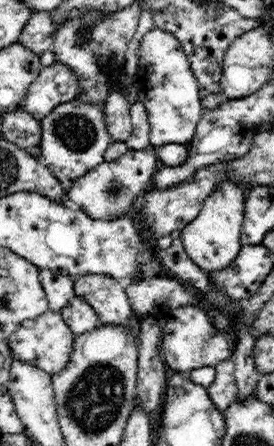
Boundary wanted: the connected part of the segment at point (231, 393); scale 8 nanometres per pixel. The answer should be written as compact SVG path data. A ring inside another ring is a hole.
M225 359L215 365L215 368L216 377L206 388L210 398L214 401L214 406L218 407L218 410L224 411L236 400L236 393L238 393L238 386L233 374L235 363L232 359Z

